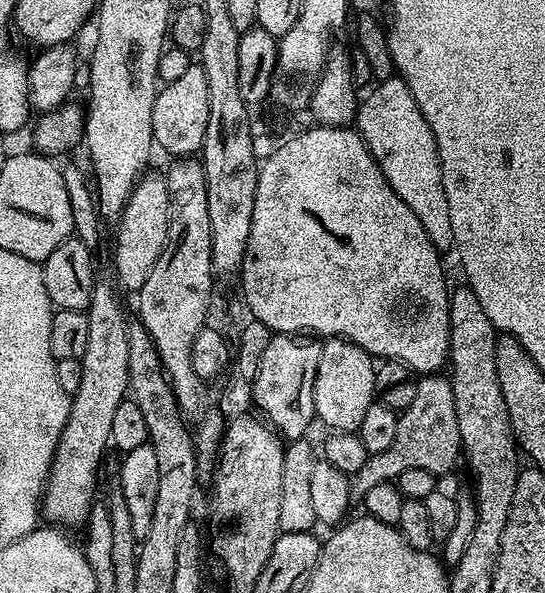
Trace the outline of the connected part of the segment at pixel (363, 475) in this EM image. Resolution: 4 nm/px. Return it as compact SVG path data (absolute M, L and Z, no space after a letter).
M440 374L425 375L415 383L415 388L411 404L398 417L392 444L384 452L369 455L364 468L350 478L351 499L361 500L368 488L376 488L376 484L394 482L407 468L424 468L424 472L441 476L457 462L459 465L461 440L449 379Z

